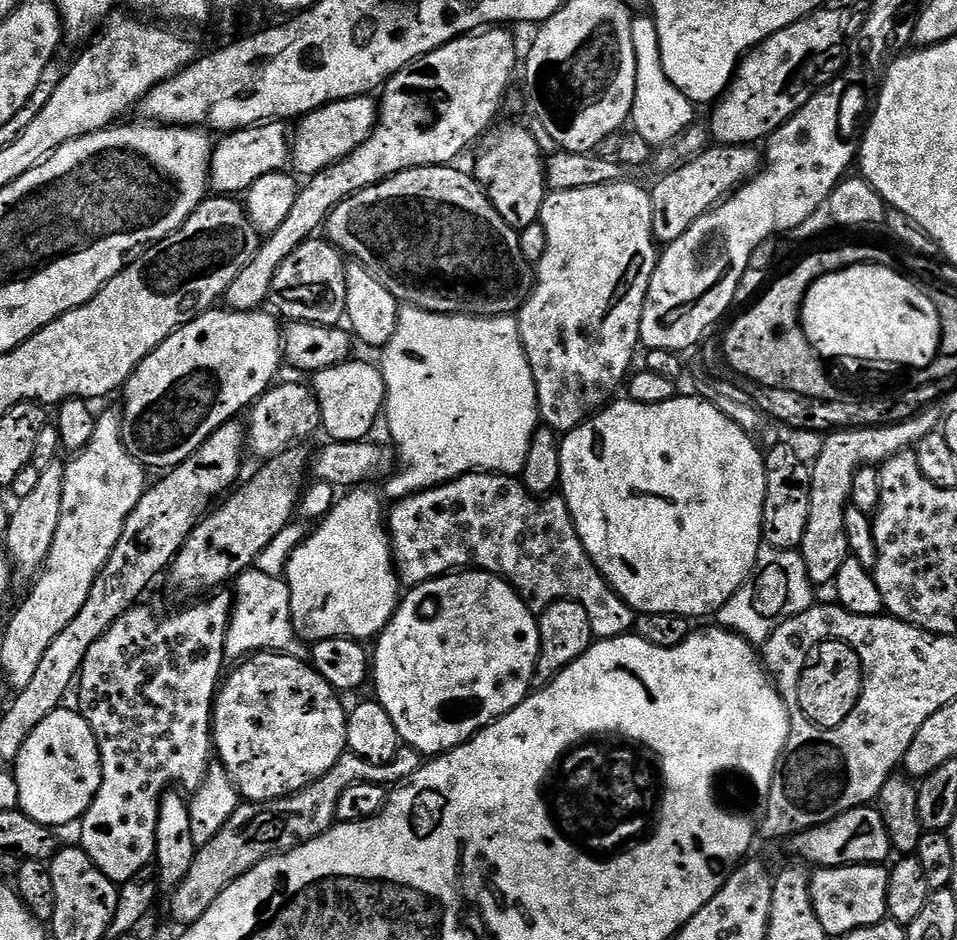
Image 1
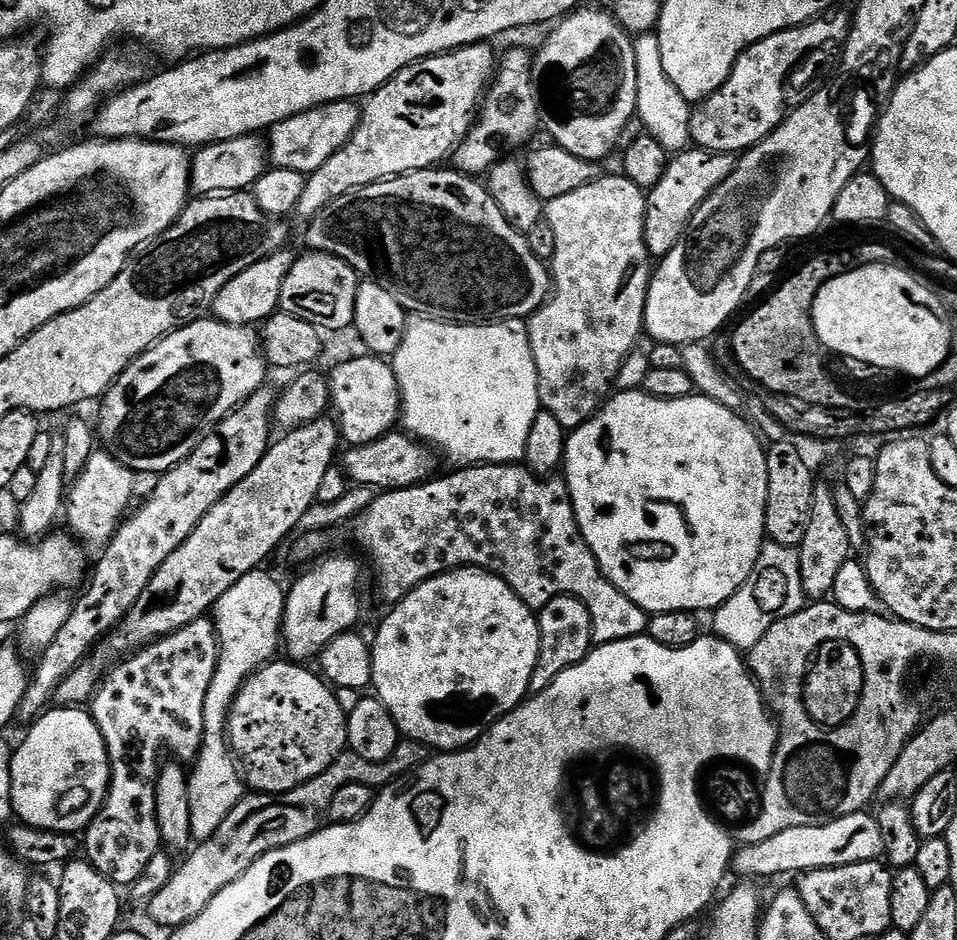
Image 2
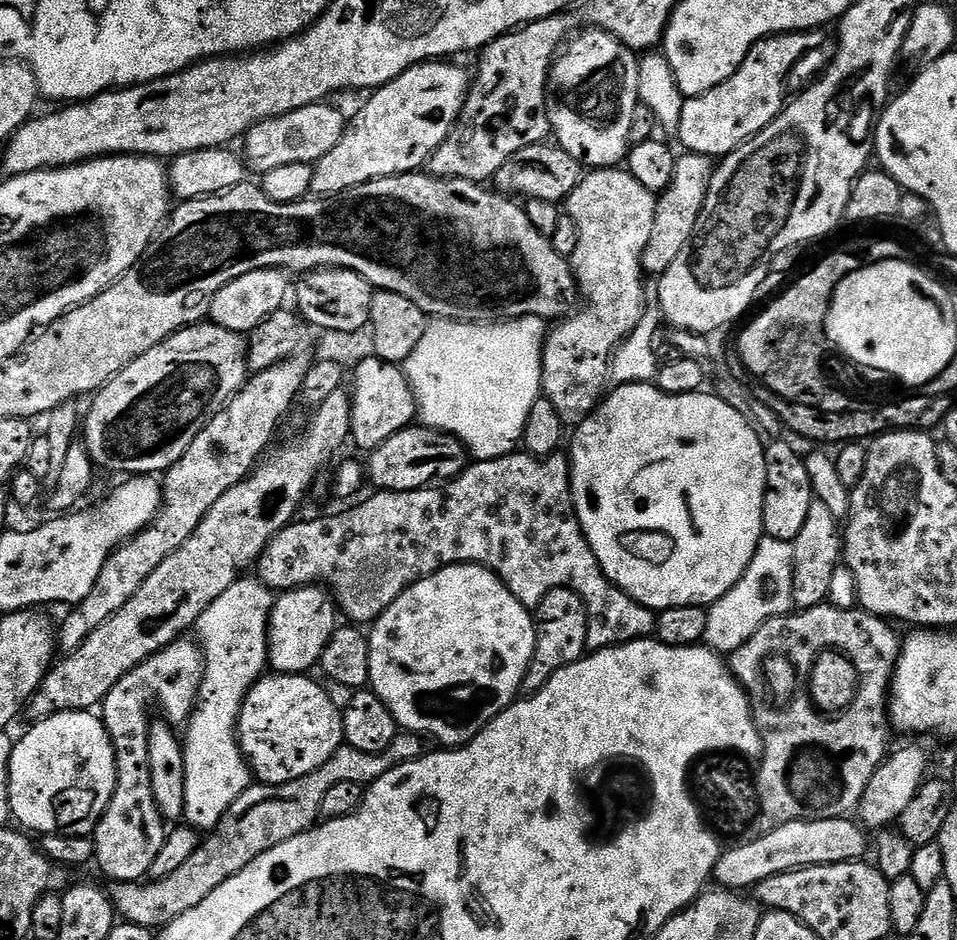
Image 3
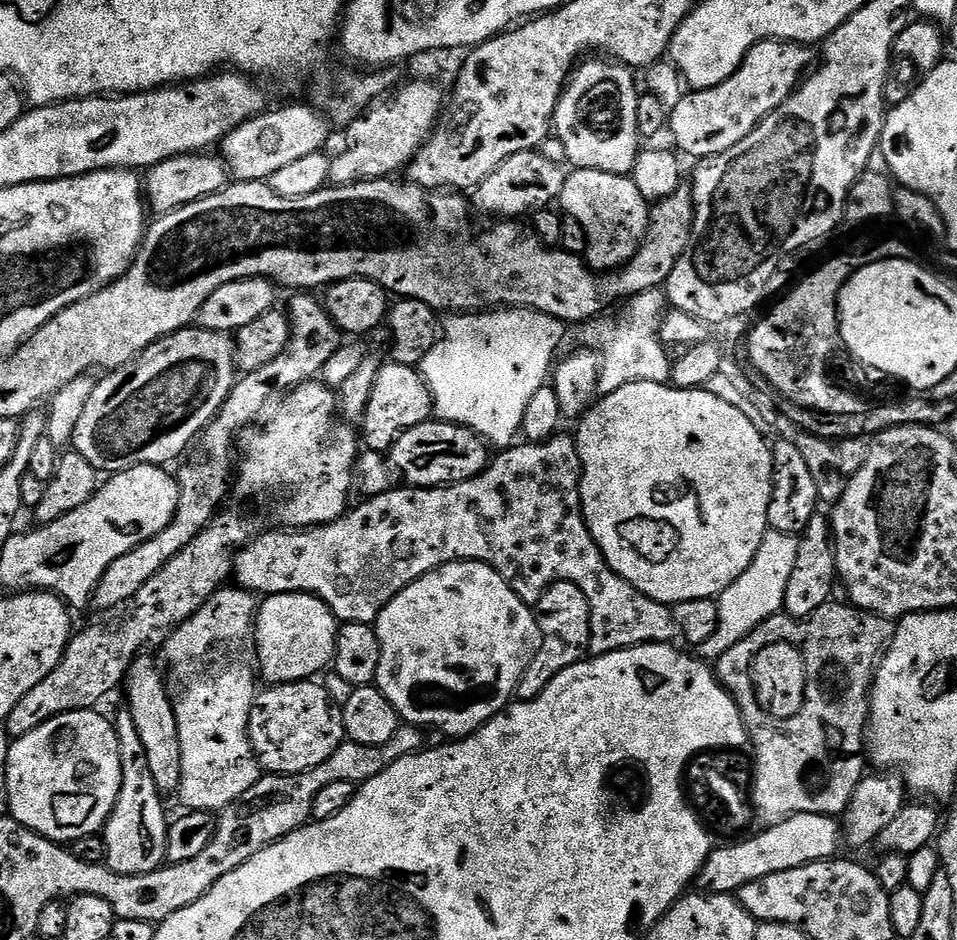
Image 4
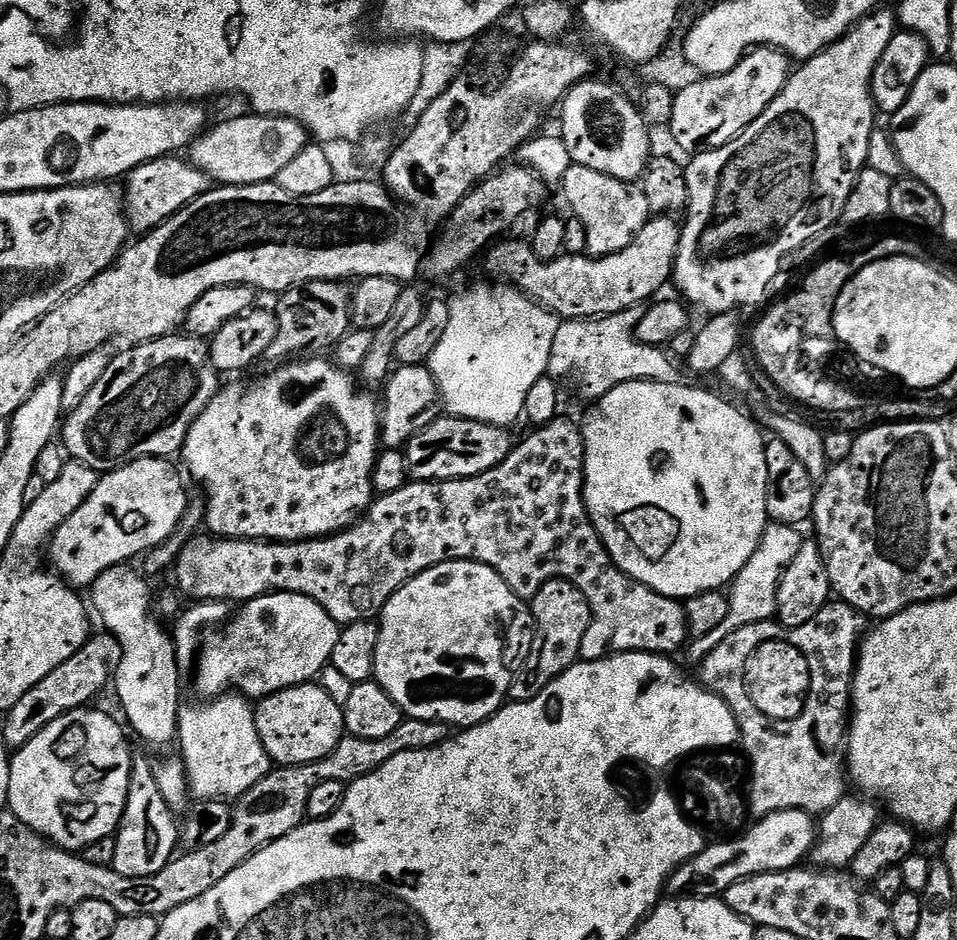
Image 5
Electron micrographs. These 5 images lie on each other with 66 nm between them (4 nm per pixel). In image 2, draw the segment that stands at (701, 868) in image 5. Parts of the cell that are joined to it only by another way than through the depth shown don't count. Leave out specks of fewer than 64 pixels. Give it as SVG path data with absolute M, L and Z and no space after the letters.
M865 810L849 816L840 816L836 820L827 820L824 824L782 830L782 834L774 834L774 838L766 838L766 842L743 845L735 853L734 868L735 871L737 868L744 878L776 876L779 872L803 874L812 872L816 868L837 868L867 860L880 860L883 854L882 830L878 830L875 815Z

